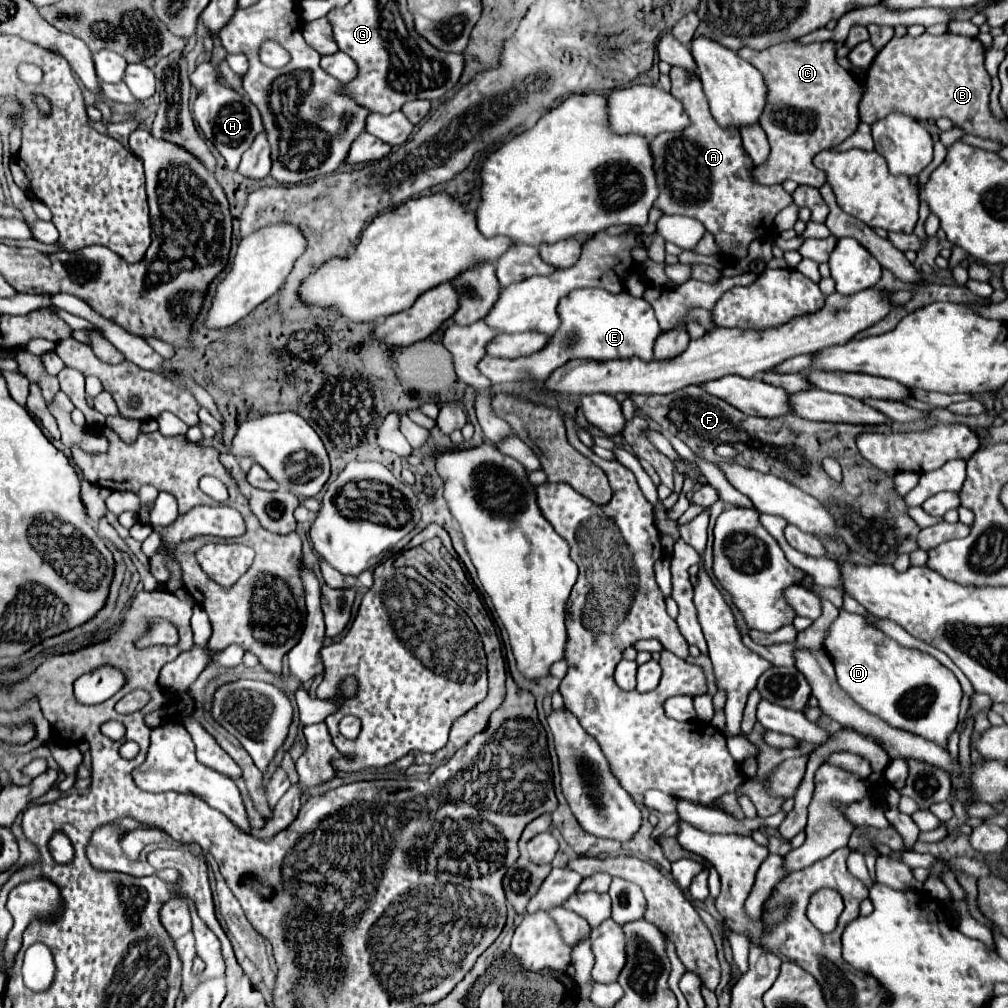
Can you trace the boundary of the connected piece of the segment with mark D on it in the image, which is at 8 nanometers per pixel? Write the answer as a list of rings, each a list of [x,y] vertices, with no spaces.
[[[840,611],[840,617],[832,623],[828,637],[824,641],[824,649],[828,651],[828,655],[834,663],[838,685],[860,707],[878,715],[892,727],[916,733],[928,741],[934,741],[934,743],[946,747],[948,735],[958,725],[958,713],[960,713],[960,701],[962,701],[962,687],[950,669],[946,669],[940,661],[936,661],[928,653],[922,653],[916,649],[906,649],[906,647],[898,645],[894,639],[886,637],[880,629],[866,625],[862,615],[848,613],[848,611]]]

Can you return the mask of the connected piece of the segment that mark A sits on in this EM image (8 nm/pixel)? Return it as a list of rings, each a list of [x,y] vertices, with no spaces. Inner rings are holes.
[[[672,67],[670,79],[670,93],[684,103],[692,125],[678,135],[662,133],[650,141],[656,181],[660,187],[660,197],[654,205],[666,215],[686,215],[698,219],[704,229],[714,235],[724,255],[740,261],[748,255],[750,241],[770,237],[774,217],[792,203],[792,195],[784,191],[782,185],[762,187],[752,181],[750,171],[754,165],[742,149],[738,129],[722,129],[714,117],[710,117],[708,101],[696,73]]]

